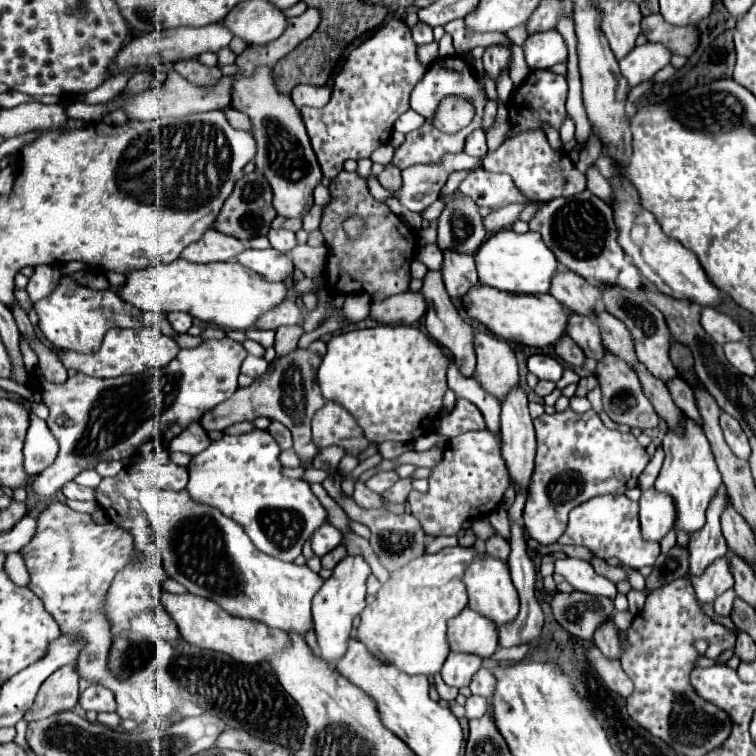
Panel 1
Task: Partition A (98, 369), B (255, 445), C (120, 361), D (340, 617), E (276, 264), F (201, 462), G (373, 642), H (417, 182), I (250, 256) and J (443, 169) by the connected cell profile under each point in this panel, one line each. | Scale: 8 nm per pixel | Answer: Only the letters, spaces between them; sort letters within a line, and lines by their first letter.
A C
B F
D
E I
G
H J

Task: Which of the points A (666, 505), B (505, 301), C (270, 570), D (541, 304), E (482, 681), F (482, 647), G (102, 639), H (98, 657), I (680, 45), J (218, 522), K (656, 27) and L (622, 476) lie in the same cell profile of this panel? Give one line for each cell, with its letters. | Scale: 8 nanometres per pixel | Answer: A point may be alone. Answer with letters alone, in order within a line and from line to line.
A
B D
C J
E
F
G H
I K
L

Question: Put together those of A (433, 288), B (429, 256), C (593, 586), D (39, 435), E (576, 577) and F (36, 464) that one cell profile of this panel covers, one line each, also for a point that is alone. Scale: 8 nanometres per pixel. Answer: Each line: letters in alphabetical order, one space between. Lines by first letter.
A
B
C E
D F

